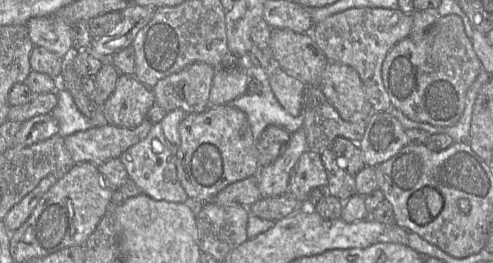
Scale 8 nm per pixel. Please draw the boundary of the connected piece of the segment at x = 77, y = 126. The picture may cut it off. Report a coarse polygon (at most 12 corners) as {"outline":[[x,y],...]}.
{"outline":[[68,90],[55,91],[58,102],[49,114],[63,138],[105,124],[78,110]]}

